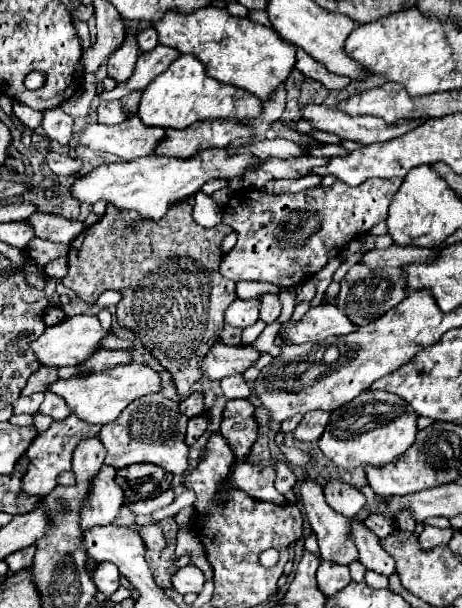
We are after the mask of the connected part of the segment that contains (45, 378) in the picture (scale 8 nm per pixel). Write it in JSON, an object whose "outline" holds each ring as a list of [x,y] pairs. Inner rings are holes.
{"outline":[[[39,366],[37,372],[33,372],[33,376],[29,376],[25,388],[21,390],[21,394],[29,396],[35,392],[45,392],[49,384],[53,384],[57,380],[57,368],[49,368],[49,366]]]}

